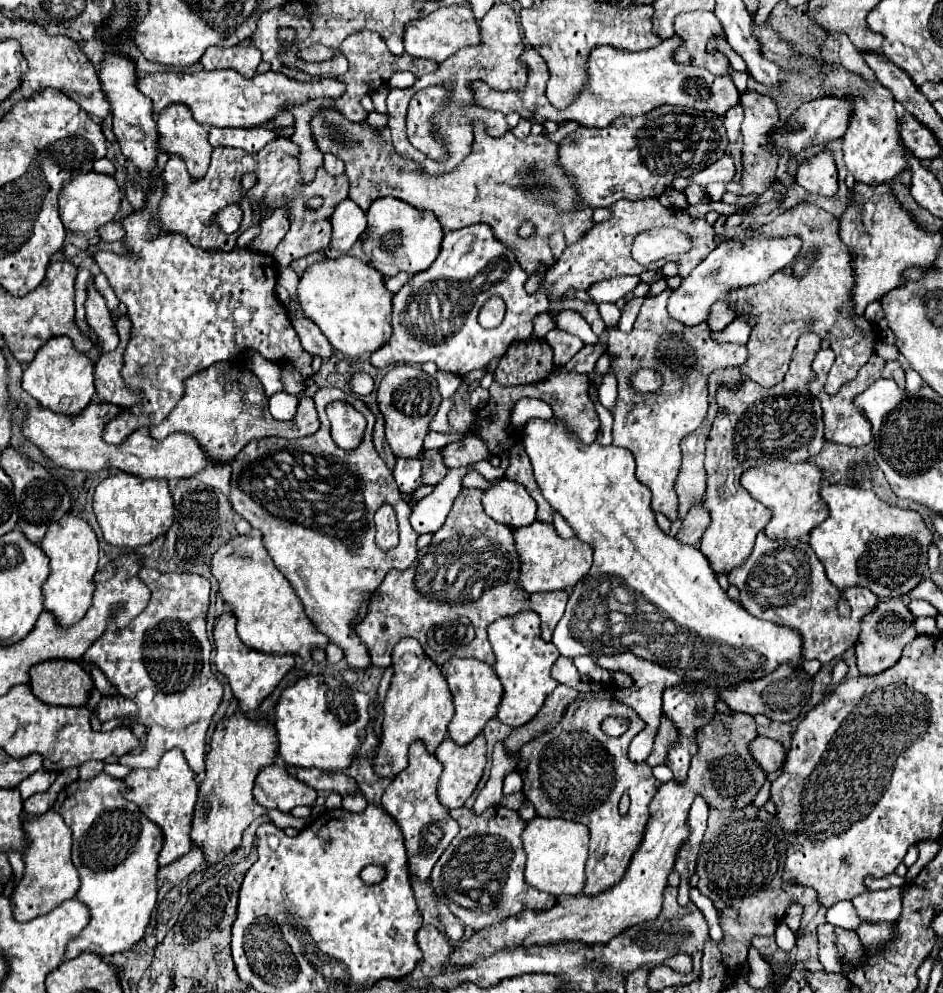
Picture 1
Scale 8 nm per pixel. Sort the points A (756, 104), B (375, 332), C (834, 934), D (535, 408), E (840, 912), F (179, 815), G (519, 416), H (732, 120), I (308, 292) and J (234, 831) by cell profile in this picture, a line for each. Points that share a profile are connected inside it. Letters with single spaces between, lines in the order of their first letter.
A
B I
C
D G
E
F
H
J

